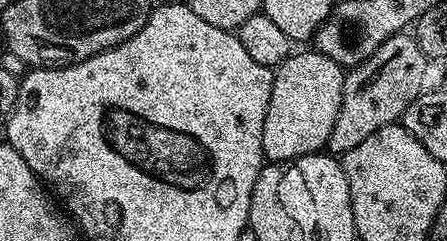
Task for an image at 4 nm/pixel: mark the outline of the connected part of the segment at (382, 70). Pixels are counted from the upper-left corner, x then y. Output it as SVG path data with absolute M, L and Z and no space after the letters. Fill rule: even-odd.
M408 31L388 36L363 63L344 73L331 144L341 148L342 153L350 152L359 146L359 142L371 138L375 130L398 123L407 106L411 106L413 99L423 91L421 83L425 80L425 67L427 61L423 50L419 50L416 39Z

